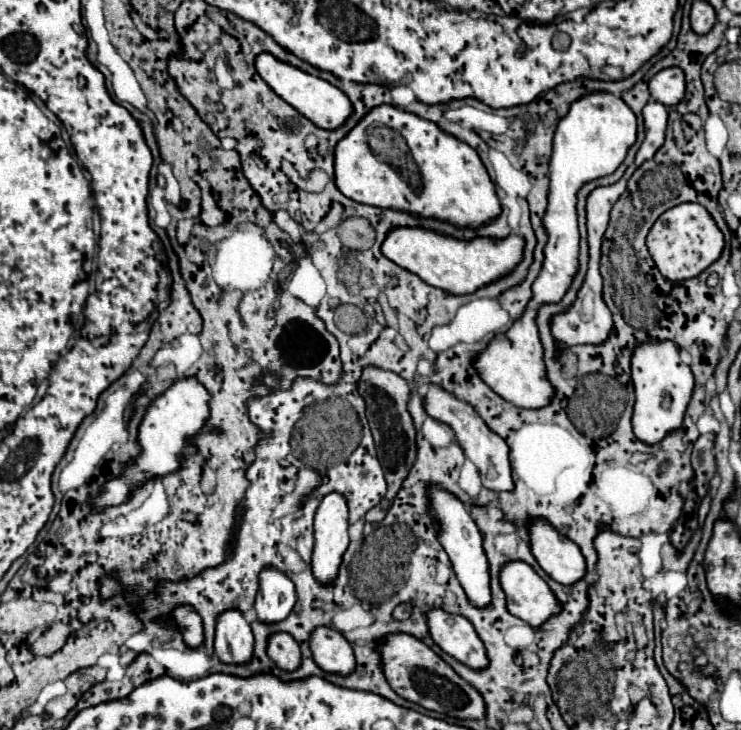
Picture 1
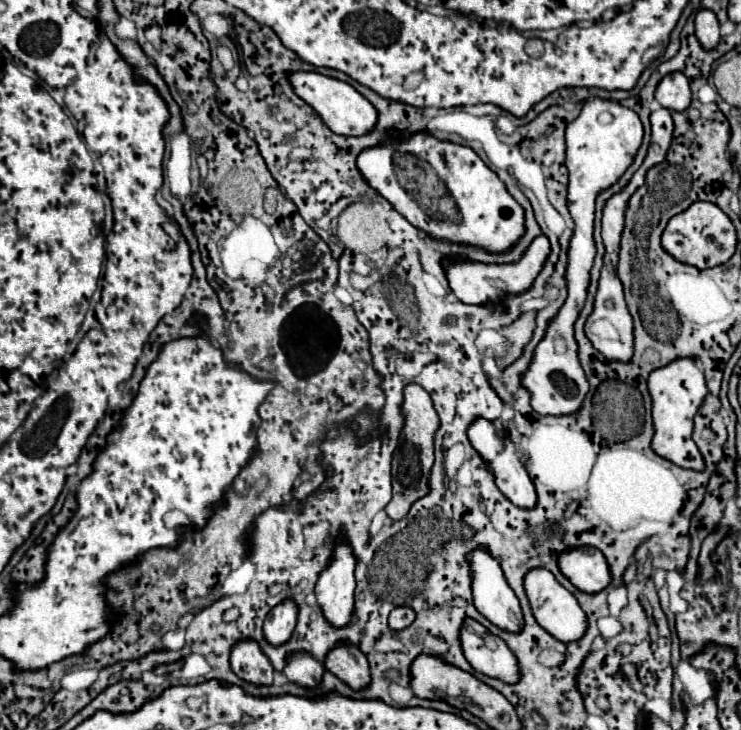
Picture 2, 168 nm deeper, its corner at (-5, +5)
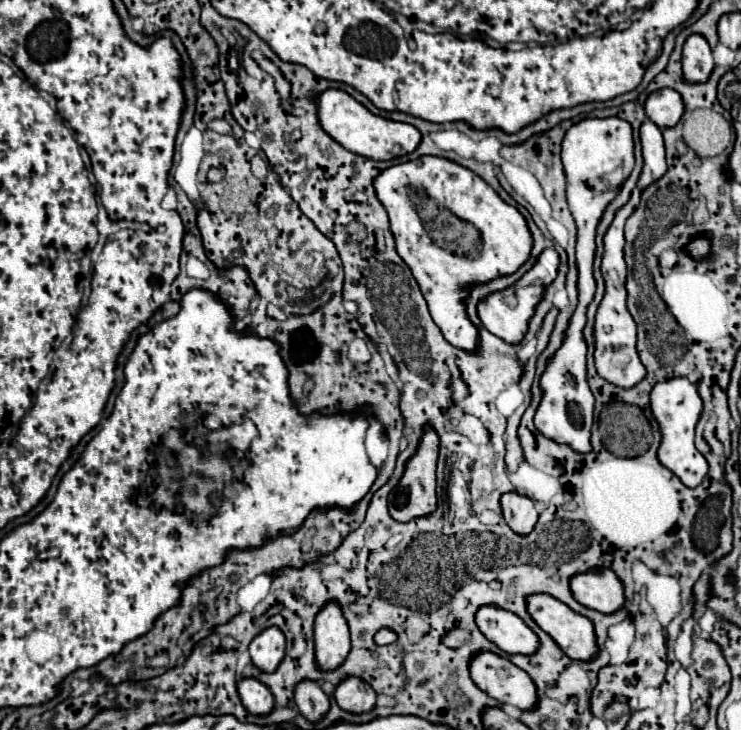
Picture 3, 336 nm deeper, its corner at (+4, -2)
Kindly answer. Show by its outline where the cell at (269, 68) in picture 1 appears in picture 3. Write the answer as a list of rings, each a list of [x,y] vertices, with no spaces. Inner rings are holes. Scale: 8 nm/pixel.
[[[328,89],[318,95],[316,105],[318,105],[318,117],[320,117],[324,131],[334,141],[338,141],[342,147],[346,147],[348,151],[352,151],[356,155],[362,155],[362,157],[368,157],[374,161],[390,161],[394,157],[412,153],[422,141],[422,133],[416,127],[374,115],[372,111],[368,111],[362,103],[358,103],[344,91]]]

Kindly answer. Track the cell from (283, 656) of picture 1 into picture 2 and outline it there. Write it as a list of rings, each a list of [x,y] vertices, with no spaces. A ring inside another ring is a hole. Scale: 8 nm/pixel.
[[[293,652],[287,656],[287,664],[283,668],[283,674],[287,676],[289,682],[315,688],[319,684],[319,678],[323,676],[325,668],[321,662],[317,662],[311,654],[307,652]]]

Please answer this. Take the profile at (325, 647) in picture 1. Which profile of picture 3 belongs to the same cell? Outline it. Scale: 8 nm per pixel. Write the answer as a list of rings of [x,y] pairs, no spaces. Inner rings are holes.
[[[348,677],[346,681],[342,681],[336,687],[334,697],[338,705],[348,713],[368,713],[376,707],[376,691],[366,685],[366,681],[356,677]]]

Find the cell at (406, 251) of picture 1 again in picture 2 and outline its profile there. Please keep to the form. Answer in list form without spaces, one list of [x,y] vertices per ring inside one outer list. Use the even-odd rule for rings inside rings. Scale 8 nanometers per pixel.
[[[539,234],[529,244],[529,248],[521,256],[521,260],[511,262],[511,264],[485,264],[485,262],[475,262],[475,260],[469,260],[469,258],[449,258],[447,256],[447,258],[441,260],[441,266],[445,270],[451,292],[461,302],[485,304],[487,300],[499,300],[501,292],[503,294],[507,294],[507,292],[511,292],[511,294],[525,292],[533,284],[539,270],[543,268],[543,262],[545,262],[547,254],[549,254],[549,240],[547,240],[545,234]]]

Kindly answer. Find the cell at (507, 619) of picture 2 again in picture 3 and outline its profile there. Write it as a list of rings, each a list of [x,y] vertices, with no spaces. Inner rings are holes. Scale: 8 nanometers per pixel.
[[[486,605],[476,613],[476,621],[484,637],[508,655],[534,655],[540,647],[538,635],[510,611]]]

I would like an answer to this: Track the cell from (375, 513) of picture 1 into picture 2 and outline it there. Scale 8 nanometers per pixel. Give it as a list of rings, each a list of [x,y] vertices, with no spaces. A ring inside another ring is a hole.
[[[407,384],[403,388],[401,412],[405,416],[405,422],[403,422],[403,430],[399,434],[399,446],[393,452],[393,464],[391,464],[393,498],[385,506],[385,514],[391,520],[401,520],[409,512],[411,504],[429,492],[427,478],[433,466],[433,436],[435,436],[435,430],[439,428],[439,416],[435,414],[435,408],[431,406],[431,398],[419,384]]]

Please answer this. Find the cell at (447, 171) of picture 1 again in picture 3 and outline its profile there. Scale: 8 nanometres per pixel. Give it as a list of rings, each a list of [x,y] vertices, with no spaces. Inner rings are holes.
[[[426,155],[418,161],[388,167],[376,177],[374,187],[392,221],[390,231],[396,241],[396,251],[412,269],[412,275],[428,301],[434,323],[440,327],[448,343],[468,353],[476,353],[480,333],[478,327],[468,319],[464,301],[470,295],[470,287],[512,275],[530,259],[532,233],[524,215],[516,207],[504,203],[482,177],[442,157]],[[416,193],[446,193],[444,207],[448,207],[456,217],[470,221],[482,233],[482,253],[478,253],[478,257],[454,257],[452,253],[446,253],[434,245],[434,241],[430,241],[428,233],[422,229],[422,219],[416,213],[416,201],[412,199]]]

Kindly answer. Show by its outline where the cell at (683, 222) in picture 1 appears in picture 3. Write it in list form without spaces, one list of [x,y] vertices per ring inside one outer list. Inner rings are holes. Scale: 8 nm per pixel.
[[[698,237],[688,245],[688,251],[694,257],[706,257],[706,255],[710,255],[710,241],[706,237]]]

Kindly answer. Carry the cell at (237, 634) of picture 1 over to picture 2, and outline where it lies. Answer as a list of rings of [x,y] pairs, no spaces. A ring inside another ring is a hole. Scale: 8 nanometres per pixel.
[[[243,638],[235,642],[231,648],[229,662],[231,662],[231,670],[241,680],[247,680],[253,684],[273,682],[273,666],[253,638]]]

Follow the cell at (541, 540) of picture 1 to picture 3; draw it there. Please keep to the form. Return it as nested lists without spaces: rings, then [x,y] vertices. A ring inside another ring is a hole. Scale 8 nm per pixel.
[[[594,569],[590,573],[580,573],[570,581],[570,589],[578,603],[600,611],[600,613],[616,613],[624,607],[624,585],[612,569]]]

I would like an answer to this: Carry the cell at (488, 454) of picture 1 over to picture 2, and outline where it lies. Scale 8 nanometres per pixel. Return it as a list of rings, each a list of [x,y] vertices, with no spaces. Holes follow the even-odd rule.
[[[477,416],[471,426],[467,428],[467,436],[471,446],[479,452],[479,456],[483,458],[483,462],[487,464],[487,468],[491,470],[491,474],[495,476],[495,484],[497,488],[515,504],[515,506],[523,506],[523,508],[531,508],[535,506],[535,486],[525,470],[525,466],[519,462],[519,456],[515,452],[515,442],[513,438],[505,432],[499,430],[495,426],[495,422],[485,420],[483,416]]]

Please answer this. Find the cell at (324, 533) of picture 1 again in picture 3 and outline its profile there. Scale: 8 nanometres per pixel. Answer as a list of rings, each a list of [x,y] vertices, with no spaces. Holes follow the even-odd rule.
[[[334,601],[322,609],[314,625],[316,665],[322,671],[332,671],[344,663],[350,653],[350,633],[342,611]]]

